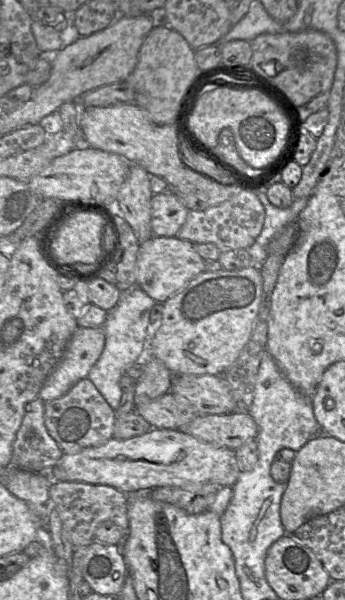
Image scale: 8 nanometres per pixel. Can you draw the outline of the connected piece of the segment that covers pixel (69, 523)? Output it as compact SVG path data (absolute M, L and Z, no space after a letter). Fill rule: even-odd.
M79 481L52 482L49 487L49 503L56 509L62 521L63 530L74 550L87 547L94 541L95 531L98 525L104 521L112 521L124 533L124 539L128 533L129 520L127 514L127 494L109 485L90 484Z

